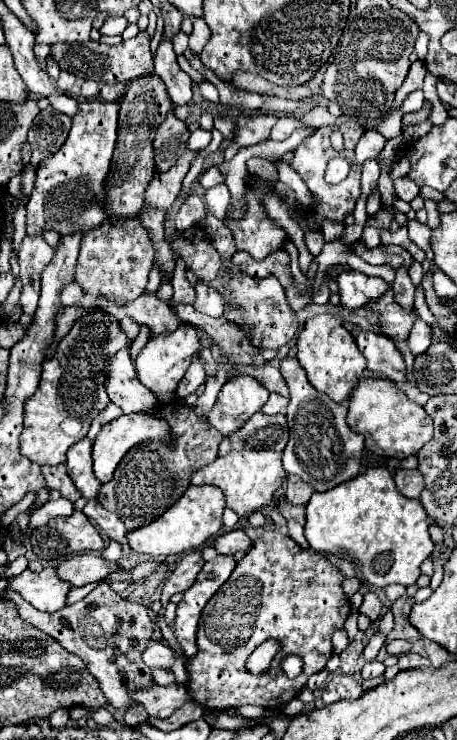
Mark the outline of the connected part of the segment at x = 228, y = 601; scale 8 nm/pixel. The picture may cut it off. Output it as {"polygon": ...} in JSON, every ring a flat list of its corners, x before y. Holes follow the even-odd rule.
{"polygon":[[267,530,259,538,255,538,251,550,245,554,243,560,237,562,237,568,233,570,229,580,211,596,211,600,201,612,197,628,199,650,193,658,187,658,185,662,187,670,185,688,189,698,209,710,237,708,243,704,257,704,271,710,283,708,291,698,295,698,301,692,311,674,317,674,325,668,327,660,333,654,331,636,335,630,343,628,351,610,351,602,341,588,343,580,345,580,343,572,337,566,333,566,323,554,301,550,299,544,295,544,289,536,277,530],[269,638,277,640,281,644,281,650,275,654,271,662,273,666,267,674,253,676,245,670,245,660,259,644,263,644],[289,654,297,654,305,662,303,674,295,680,289,680,279,666,281,660]]}

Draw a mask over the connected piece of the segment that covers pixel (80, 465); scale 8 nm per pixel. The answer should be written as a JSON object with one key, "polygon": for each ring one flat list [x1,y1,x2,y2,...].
{"polygon":[[83,438,67,450,67,474,73,484,81,490,81,494,91,500,97,498,101,488,99,480,93,476,93,460,91,460,91,440]]}

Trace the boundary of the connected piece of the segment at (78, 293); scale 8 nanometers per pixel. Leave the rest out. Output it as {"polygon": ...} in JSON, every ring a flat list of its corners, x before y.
{"polygon":[[67,284,61,292,63,306,75,304,75,302,79,302,79,298,83,298,83,290,79,288,79,284]]}

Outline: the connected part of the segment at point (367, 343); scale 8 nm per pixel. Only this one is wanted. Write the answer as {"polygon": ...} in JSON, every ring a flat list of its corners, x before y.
{"polygon":[[351,330,359,350,367,358,367,370,399,384,405,382,405,364,393,340,371,330]]}

